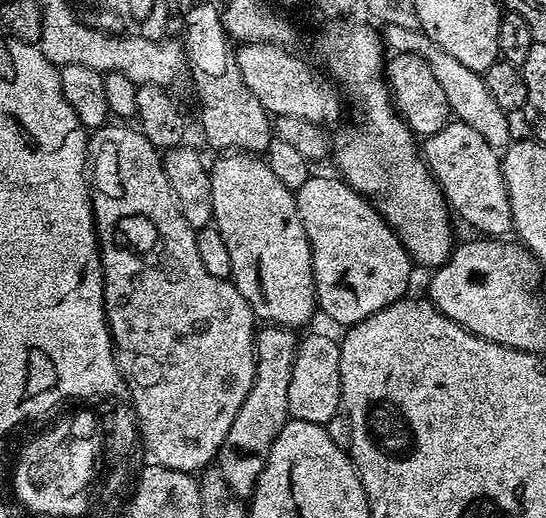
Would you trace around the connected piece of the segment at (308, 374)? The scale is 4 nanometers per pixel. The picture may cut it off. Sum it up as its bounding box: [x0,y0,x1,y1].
[287,335,342,425]

